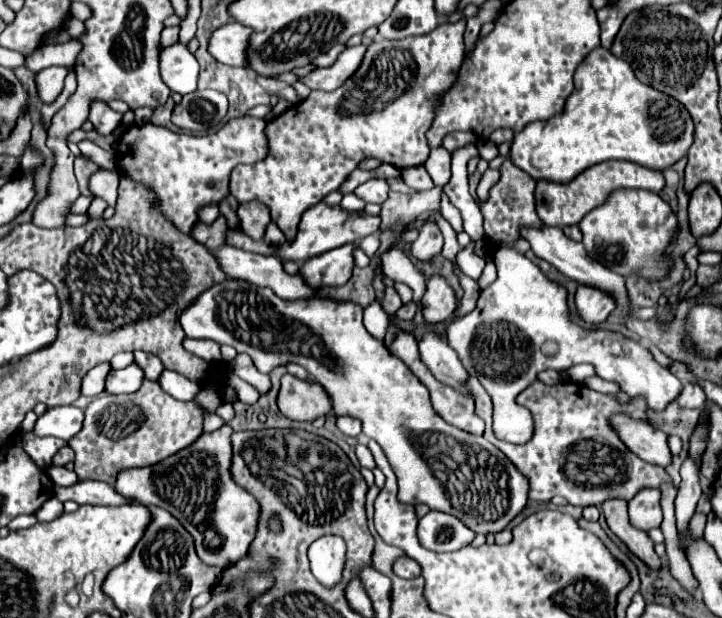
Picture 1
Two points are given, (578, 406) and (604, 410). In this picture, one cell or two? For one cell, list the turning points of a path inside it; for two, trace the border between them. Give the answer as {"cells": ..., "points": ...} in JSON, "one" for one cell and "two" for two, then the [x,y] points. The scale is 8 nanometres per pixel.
{"cells":"one","points":[[587,413]]}

